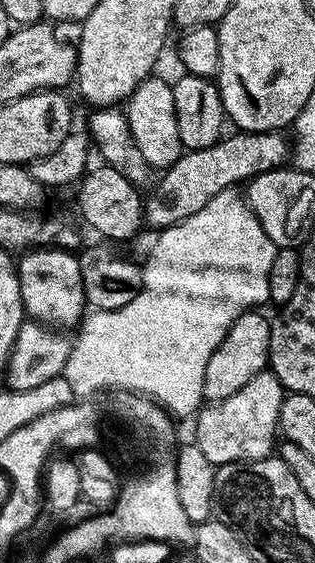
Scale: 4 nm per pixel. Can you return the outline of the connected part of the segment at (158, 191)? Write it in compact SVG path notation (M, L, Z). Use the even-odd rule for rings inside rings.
M240 130L222 135L220 140L216 140L211 146L206 148L195 148L182 151L181 157L174 162L170 168L164 169L160 173L161 181L150 190L149 196L143 200L143 220L156 230L168 230L176 224L183 224L187 218L191 218L199 210L209 207L212 200L216 200L220 192L230 191L234 186L241 186L250 178L270 172L272 168L280 168L287 160L287 140L284 140L280 131L276 132L243 132Z

